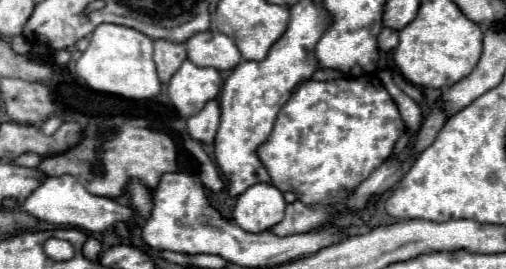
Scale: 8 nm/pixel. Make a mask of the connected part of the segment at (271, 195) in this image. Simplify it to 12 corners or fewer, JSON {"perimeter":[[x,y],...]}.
{"perimeter":[[272,183],[238,197],[232,219],[262,233],[282,221],[286,201]]}

